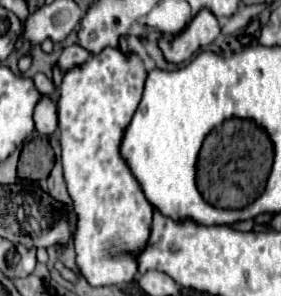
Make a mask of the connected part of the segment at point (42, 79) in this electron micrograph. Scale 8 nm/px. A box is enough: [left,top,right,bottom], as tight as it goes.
[35,73,57,103]

